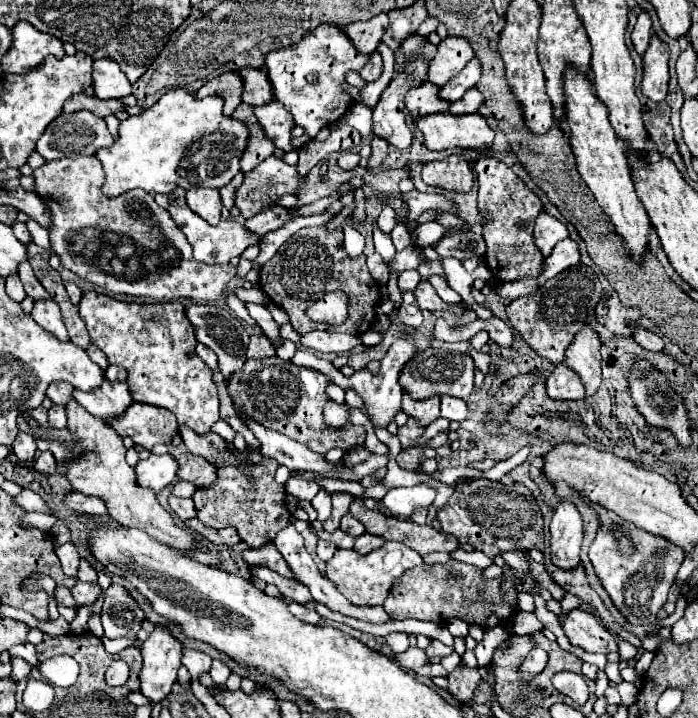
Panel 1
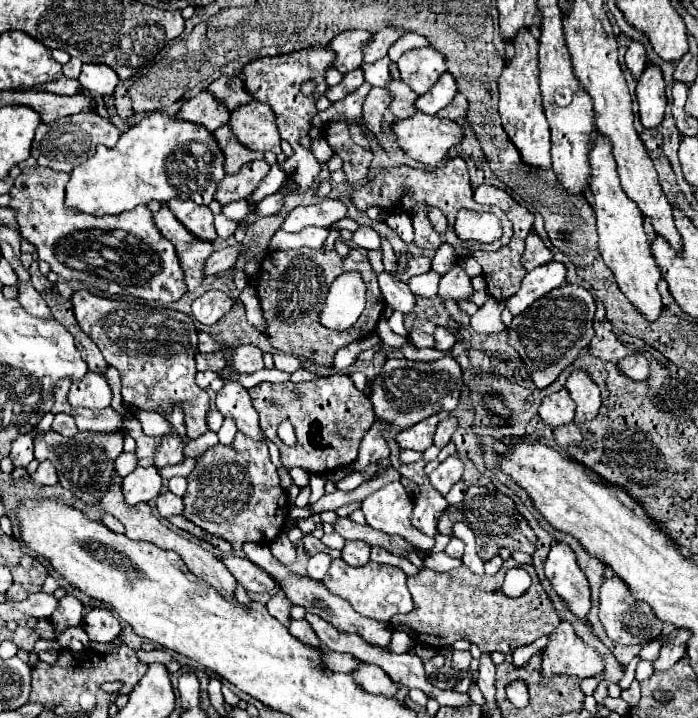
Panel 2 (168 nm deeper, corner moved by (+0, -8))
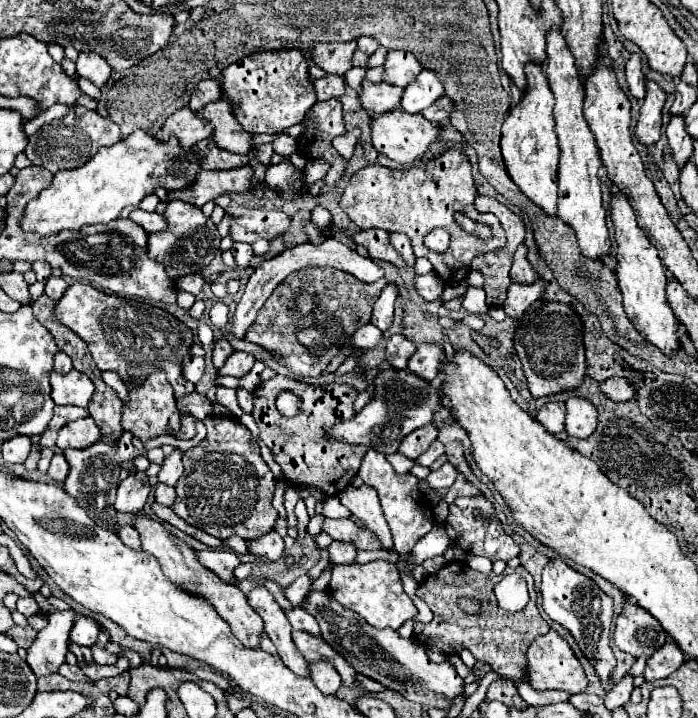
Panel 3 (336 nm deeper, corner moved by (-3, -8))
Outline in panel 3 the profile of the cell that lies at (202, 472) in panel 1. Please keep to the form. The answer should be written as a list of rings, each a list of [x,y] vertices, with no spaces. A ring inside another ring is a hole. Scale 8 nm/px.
[[[154,370],[144,382],[140,382],[140,386],[128,390],[128,402],[122,406],[122,428],[140,440],[150,440],[166,434],[166,426],[180,430],[180,414],[176,408],[174,390],[166,380],[164,370]]]

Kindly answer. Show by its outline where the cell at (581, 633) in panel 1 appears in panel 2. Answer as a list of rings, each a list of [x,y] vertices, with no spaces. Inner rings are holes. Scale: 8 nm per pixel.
[[[561,622],[553,630],[549,644],[543,648],[541,670],[545,676],[573,674],[579,678],[589,678],[601,674],[603,668],[603,656],[585,644],[569,622]]]

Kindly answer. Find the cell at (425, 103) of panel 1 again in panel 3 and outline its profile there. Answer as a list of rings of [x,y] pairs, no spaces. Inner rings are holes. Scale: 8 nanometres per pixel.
[[[362,80],[362,92],[358,94],[358,102],[362,104],[362,108],[368,114],[384,114],[388,110],[394,110],[400,106],[400,96],[402,96],[402,88],[390,86],[386,82],[368,82]]]

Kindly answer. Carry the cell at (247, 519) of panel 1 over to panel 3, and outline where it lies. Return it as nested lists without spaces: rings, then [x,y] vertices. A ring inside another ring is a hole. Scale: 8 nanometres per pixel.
[[[206,416],[206,438],[184,452],[184,474],[176,482],[172,510],[188,524],[224,540],[228,536],[260,538],[274,528],[278,512],[272,506],[274,476],[252,444],[250,430],[236,418]]]

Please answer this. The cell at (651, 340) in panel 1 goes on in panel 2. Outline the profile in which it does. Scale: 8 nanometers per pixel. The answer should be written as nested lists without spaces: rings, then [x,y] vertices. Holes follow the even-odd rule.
[[[633,352],[633,354],[625,356],[623,360],[619,360],[619,368],[623,374],[627,374],[633,380],[647,380],[651,362],[643,352]]]

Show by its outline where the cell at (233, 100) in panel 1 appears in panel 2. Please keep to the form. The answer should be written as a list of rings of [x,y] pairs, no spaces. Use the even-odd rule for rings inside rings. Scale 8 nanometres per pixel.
[[[203,90],[181,106],[177,118],[203,124],[205,128],[209,128],[209,132],[213,132],[229,122],[229,110],[221,104],[221,100],[213,98],[211,92]]]

